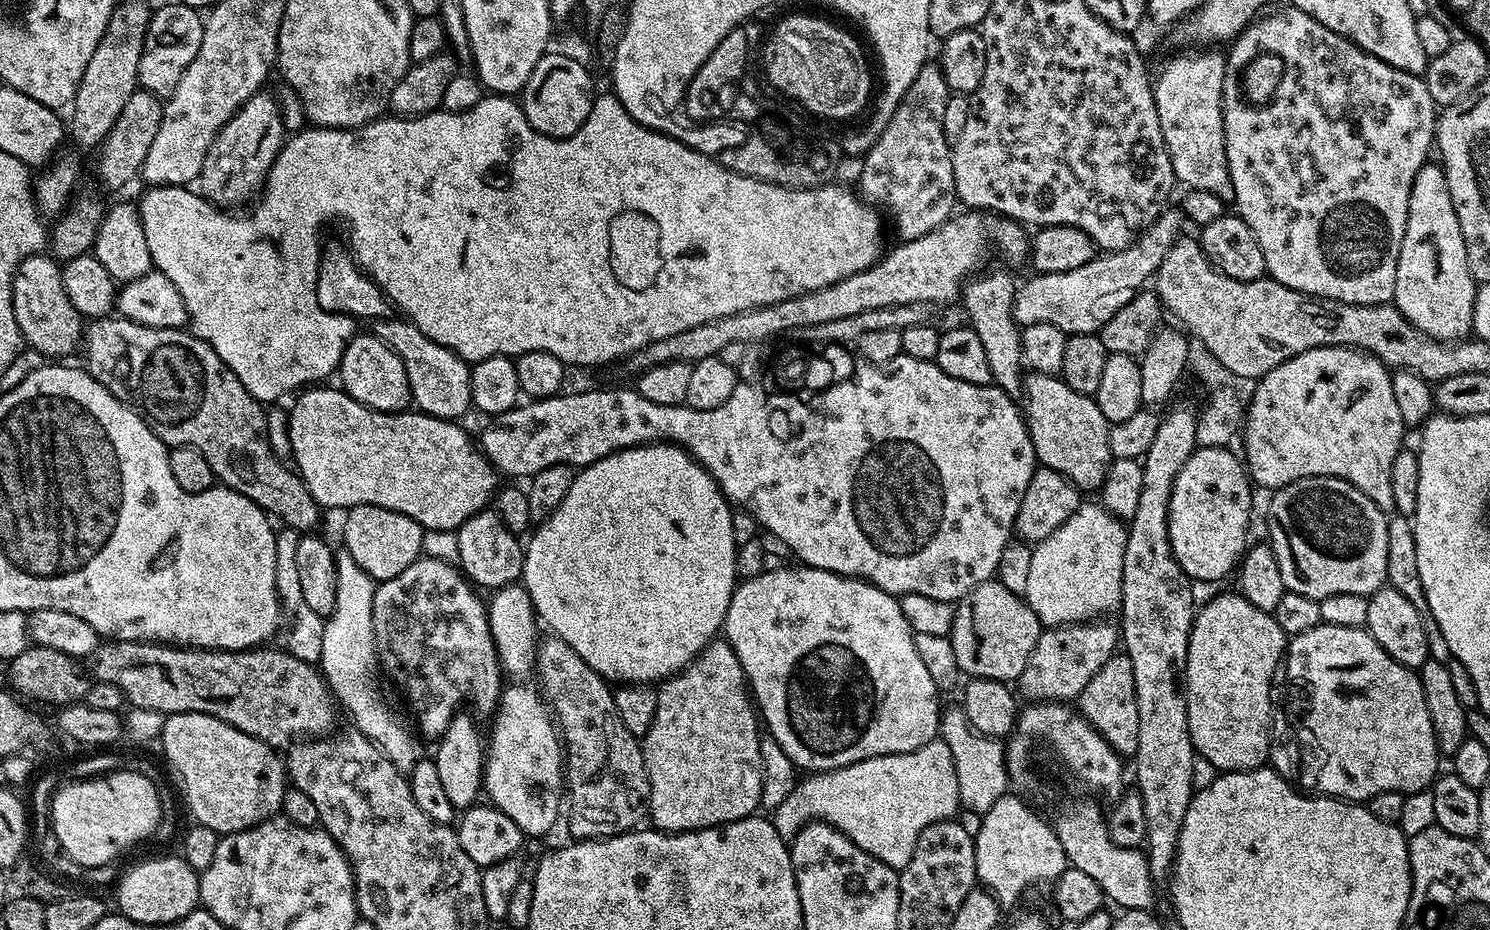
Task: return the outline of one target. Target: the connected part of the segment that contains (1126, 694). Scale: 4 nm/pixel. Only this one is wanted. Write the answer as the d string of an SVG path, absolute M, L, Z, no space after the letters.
M1123 654L1111 656L1086 682L1082 694L1078 698L1078 710L1110 742L1110 746L1119 754L1121 758L1135 757L1138 750L1138 702L1136 701L1136 691L1134 690L1134 666L1130 658Z

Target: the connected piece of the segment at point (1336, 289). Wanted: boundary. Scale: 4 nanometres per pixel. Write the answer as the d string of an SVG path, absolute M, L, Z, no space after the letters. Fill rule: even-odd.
M1285 6L1285 8L1278 9L1277 12L1271 12L1269 11L1267 14L1261 15L1259 18L1253 20L1235 40L1231 41L1229 48L1232 49L1227 49L1226 59L1224 61L1224 65L1226 66L1226 74L1222 82L1224 137L1226 138L1226 162L1230 170L1230 182L1234 186L1235 215L1240 216L1242 222L1246 222L1246 226L1250 226L1250 230L1254 233L1254 238L1258 238L1258 246L1262 246L1262 258L1266 258L1267 275L1271 279L1277 280L1282 286L1297 288L1298 291L1304 292L1308 296L1318 296L1322 300L1337 300L1338 302L1346 302L1347 304L1389 303L1394 294L1394 282L1396 281L1396 271L1398 270L1398 254L1402 246L1402 238L1406 234L1406 218L1408 217L1408 207L1410 206L1410 190L1414 186L1414 178L1418 178L1418 170L1422 170L1425 164L1429 163L1430 156L1428 156L1428 151L1431 153L1434 148L1438 105L1434 102L1434 98L1430 98L1430 90L1426 86L1423 75L1415 72L1407 72L1406 70L1398 70L1386 62L1382 62L1378 57L1371 56L1370 53L1362 51L1354 41L1334 34L1334 30L1326 30L1326 26L1322 26L1322 22L1310 18L1310 14L1306 14L1302 10ZM1264 55L1273 56L1274 59L1280 60L1281 66L1284 67L1280 72L1280 77L1276 80L1276 85L1272 88L1272 93L1268 97L1264 97L1264 80L1260 77L1260 71L1264 68Z

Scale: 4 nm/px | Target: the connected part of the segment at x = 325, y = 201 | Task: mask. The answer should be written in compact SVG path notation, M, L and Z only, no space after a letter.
M508 94L485 95L478 106L465 112L437 110L424 116L388 114L361 128L308 126L304 131L295 133L280 149L264 182L260 205L253 212L241 211L237 214L217 208L205 200L199 191L188 186L149 187L149 192L138 200L142 230L146 230L146 246L150 246L155 271L166 274L166 278L178 286L178 294L182 294L188 311L191 331L199 340L205 340L211 346L214 354L226 362L238 382L242 382L249 394L261 402L276 402L279 396L292 391L295 393L301 386L327 381L324 379L339 369L346 346L357 335L358 324L353 317L324 312L315 298L321 257L318 248L316 250L316 228L331 220L341 220L348 227L347 247L365 275L377 284L389 301L397 309L400 307L405 312L403 315L418 330L422 330L422 334L434 338L434 342L446 346L469 362L491 356L515 358L530 350L546 350L557 356L565 366L608 364L619 356L631 356L650 342L670 338L670 334L682 334L682 330L690 330L690 326L702 326L702 322L710 322L714 318L726 318L730 314L822 290L879 261L885 247L884 232L880 229L881 213L855 191L852 193L837 182L821 184L819 188L787 188L731 172L720 164L719 159L694 150L683 139L676 137L675 140L667 136L667 131L639 124L630 118L617 96L607 95L597 95L584 125L572 136L561 140L534 130L523 107L517 101L515 104L512 101L515 99Z

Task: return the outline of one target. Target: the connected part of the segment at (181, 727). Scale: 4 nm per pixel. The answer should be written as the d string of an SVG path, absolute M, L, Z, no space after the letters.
M174 712L158 737L168 764L180 775L192 820L210 830L241 832L280 812L286 787L286 764L277 749L213 716Z

